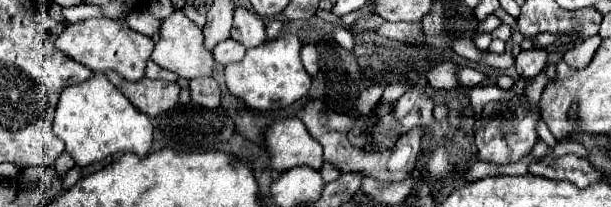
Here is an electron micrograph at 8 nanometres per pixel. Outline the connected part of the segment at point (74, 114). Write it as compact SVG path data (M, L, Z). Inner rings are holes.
M94 73L88 81L66 87L60 95L56 113L54 113L54 123L52 131L66 143L66 151L74 157L76 165L86 167L92 165L94 161L102 161L108 155L114 153L134 153L138 157L146 157L150 147L152 147L152 123L150 117L142 115L108 79L104 73Z

